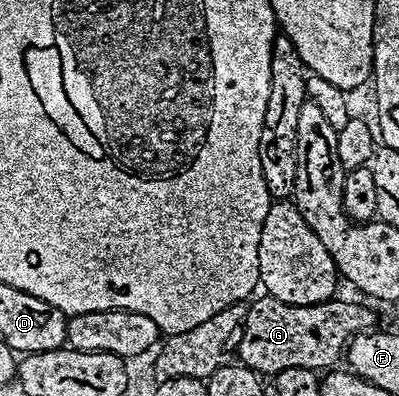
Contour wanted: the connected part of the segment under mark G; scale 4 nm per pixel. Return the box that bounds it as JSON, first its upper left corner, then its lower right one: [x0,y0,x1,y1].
[236,294,374,374]

